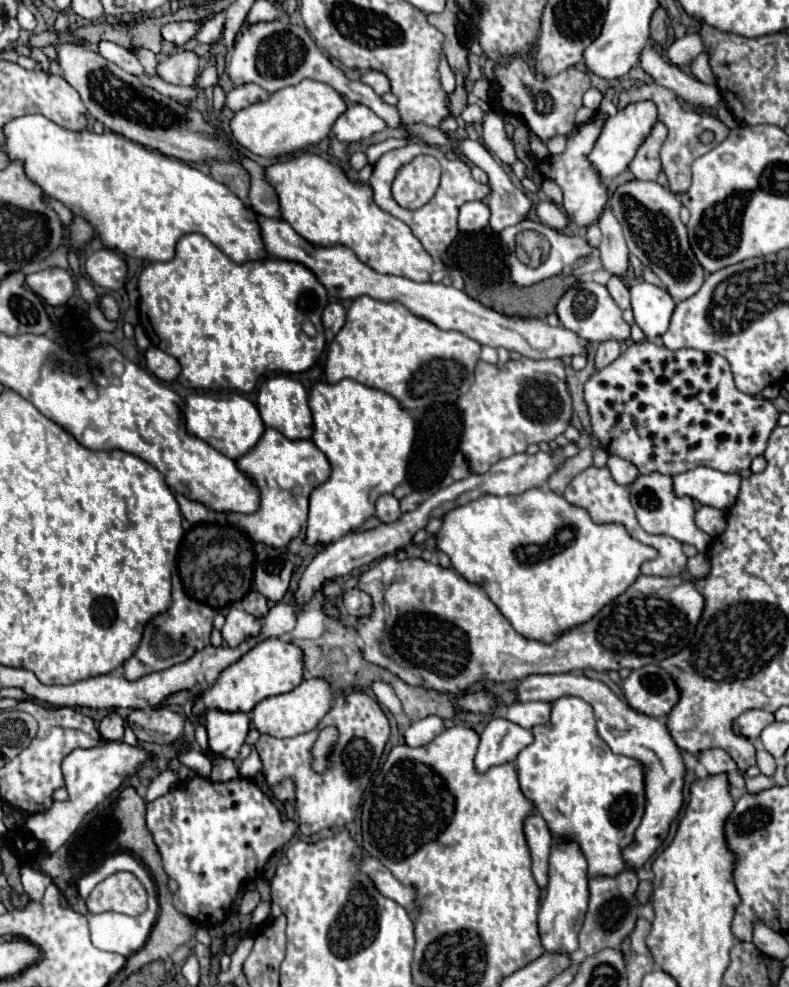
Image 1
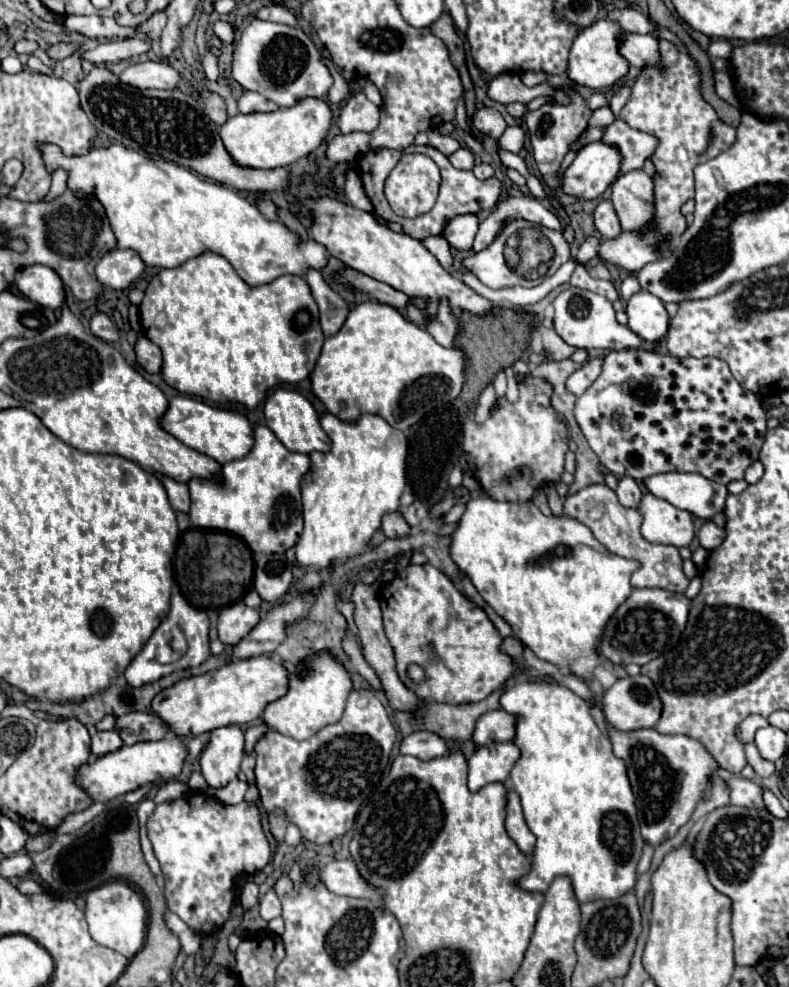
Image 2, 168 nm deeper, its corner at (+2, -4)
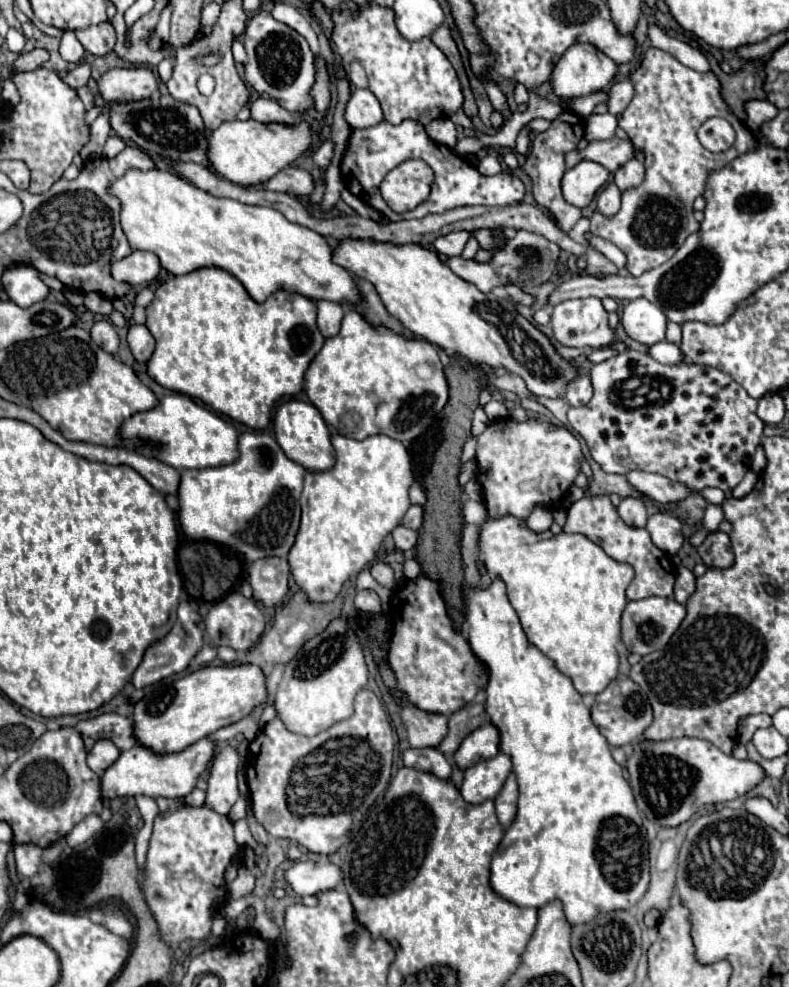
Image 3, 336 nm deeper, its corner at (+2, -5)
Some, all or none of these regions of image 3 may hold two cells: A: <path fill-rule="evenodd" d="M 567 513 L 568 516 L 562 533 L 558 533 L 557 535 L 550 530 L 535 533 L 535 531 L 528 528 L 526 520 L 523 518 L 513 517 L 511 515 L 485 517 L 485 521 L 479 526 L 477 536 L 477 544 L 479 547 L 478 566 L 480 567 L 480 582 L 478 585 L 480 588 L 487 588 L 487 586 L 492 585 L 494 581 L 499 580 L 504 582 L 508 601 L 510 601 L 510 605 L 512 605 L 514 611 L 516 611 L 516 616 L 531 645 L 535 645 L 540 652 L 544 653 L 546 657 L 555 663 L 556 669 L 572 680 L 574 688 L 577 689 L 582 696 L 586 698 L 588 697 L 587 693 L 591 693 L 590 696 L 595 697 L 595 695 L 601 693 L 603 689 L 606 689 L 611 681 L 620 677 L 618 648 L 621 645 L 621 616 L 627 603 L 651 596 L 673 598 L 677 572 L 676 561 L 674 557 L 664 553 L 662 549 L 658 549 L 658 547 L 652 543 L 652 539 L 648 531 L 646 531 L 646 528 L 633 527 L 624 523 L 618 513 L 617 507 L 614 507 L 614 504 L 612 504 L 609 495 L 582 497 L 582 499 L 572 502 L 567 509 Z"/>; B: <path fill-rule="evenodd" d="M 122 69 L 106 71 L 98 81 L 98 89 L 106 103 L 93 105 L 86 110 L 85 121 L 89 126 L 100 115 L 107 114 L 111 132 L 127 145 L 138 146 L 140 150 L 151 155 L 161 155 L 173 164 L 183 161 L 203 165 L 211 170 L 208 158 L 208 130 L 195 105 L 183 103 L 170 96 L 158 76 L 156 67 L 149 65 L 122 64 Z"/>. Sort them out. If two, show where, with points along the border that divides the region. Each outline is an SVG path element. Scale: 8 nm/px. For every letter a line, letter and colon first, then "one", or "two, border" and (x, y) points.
A: two, border (562, 530), (585, 534), (610, 556), (631, 566), (634, 573), (625, 590), (629, 600)
B: two, border (162, 88), (148, 97), (139, 100), (122, 102), (113, 100), (106, 102)

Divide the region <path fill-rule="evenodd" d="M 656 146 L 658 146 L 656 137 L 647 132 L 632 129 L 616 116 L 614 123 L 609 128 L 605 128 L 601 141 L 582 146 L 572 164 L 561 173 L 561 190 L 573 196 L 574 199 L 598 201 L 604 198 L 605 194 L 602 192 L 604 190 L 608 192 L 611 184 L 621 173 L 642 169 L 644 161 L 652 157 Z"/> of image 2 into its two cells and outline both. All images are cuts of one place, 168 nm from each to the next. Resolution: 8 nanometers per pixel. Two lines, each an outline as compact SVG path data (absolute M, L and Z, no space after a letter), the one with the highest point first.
M617 116L614 123L609 128L605 128L601 142L620 152L622 156L620 173L642 169L644 161L652 157L654 149L658 146L656 137L647 132L632 129Z
M601 141L582 146L566 171L561 173L561 190L574 199L598 201L604 198L618 178L622 156L616 148Z

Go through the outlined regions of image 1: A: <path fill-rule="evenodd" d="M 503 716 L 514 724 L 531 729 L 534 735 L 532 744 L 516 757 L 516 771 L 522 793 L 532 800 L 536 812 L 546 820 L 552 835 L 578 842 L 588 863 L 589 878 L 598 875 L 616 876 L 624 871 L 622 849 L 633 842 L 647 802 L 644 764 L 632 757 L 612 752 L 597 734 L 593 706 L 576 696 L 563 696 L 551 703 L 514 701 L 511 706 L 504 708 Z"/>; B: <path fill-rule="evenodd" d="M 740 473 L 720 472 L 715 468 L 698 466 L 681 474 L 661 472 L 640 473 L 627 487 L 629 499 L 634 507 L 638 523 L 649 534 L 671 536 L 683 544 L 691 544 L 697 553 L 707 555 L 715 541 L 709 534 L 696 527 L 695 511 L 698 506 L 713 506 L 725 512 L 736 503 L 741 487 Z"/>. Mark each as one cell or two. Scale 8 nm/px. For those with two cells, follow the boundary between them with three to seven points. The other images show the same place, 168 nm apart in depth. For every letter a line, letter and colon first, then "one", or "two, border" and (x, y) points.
A: two, border (551, 702), (548, 721), (536, 724), (531, 729)
B: two, border (673, 475), (673, 491), (677, 495), (688, 495), (696, 504)

